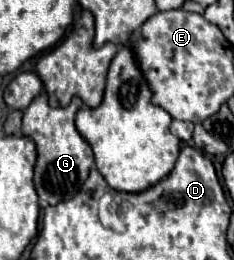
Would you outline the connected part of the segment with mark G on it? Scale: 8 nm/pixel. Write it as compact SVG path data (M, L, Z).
M41 92L23 114L23 134L29 136L37 146L35 164L35 188L43 202L57 204L79 192L93 166L93 152L89 142L75 128L75 114L83 106L81 98L73 98L67 108L51 108L47 102L47 92Z

